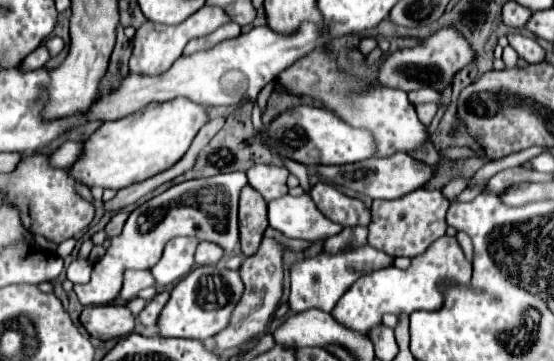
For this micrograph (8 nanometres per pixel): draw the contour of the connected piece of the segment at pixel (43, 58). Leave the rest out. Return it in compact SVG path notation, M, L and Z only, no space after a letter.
M41 42L41 46L37 46L25 60L23 60L23 68L25 70L35 70L35 68L41 68L45 66L45 62L51 58L49 50L47 50L47 44Z

